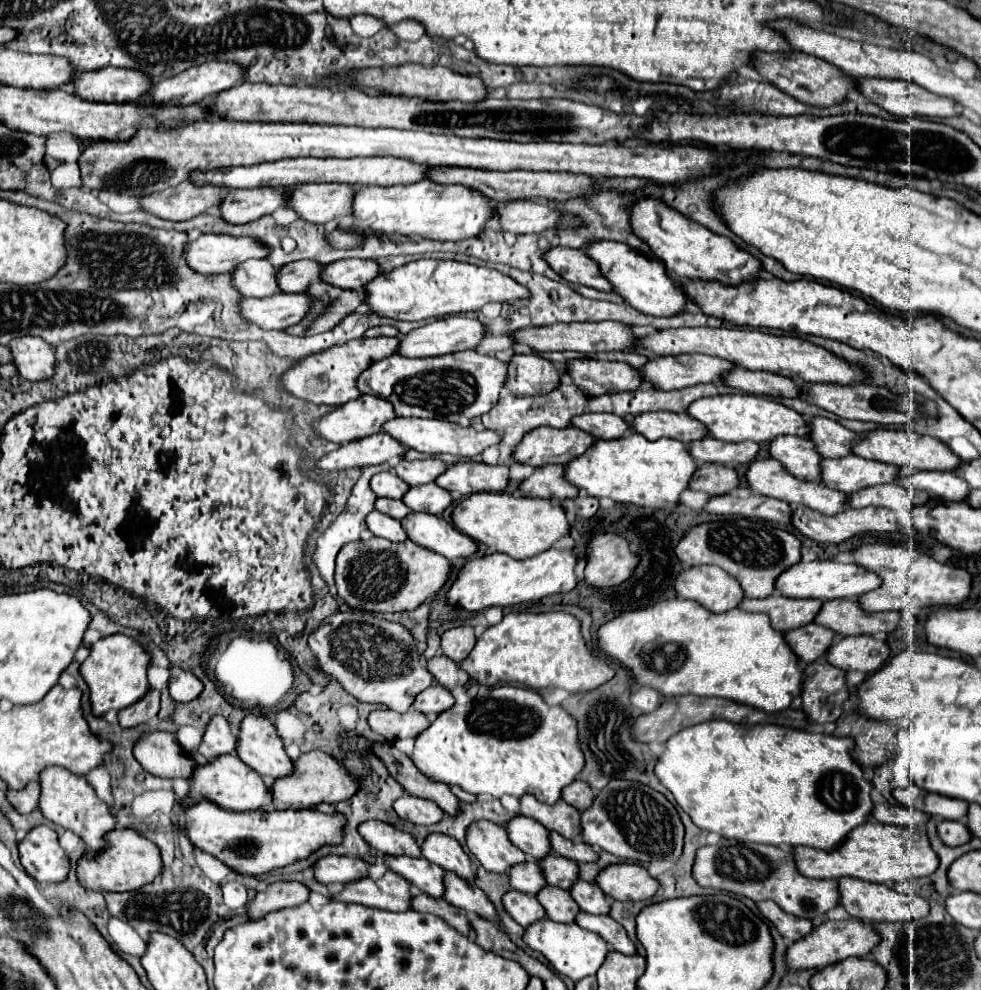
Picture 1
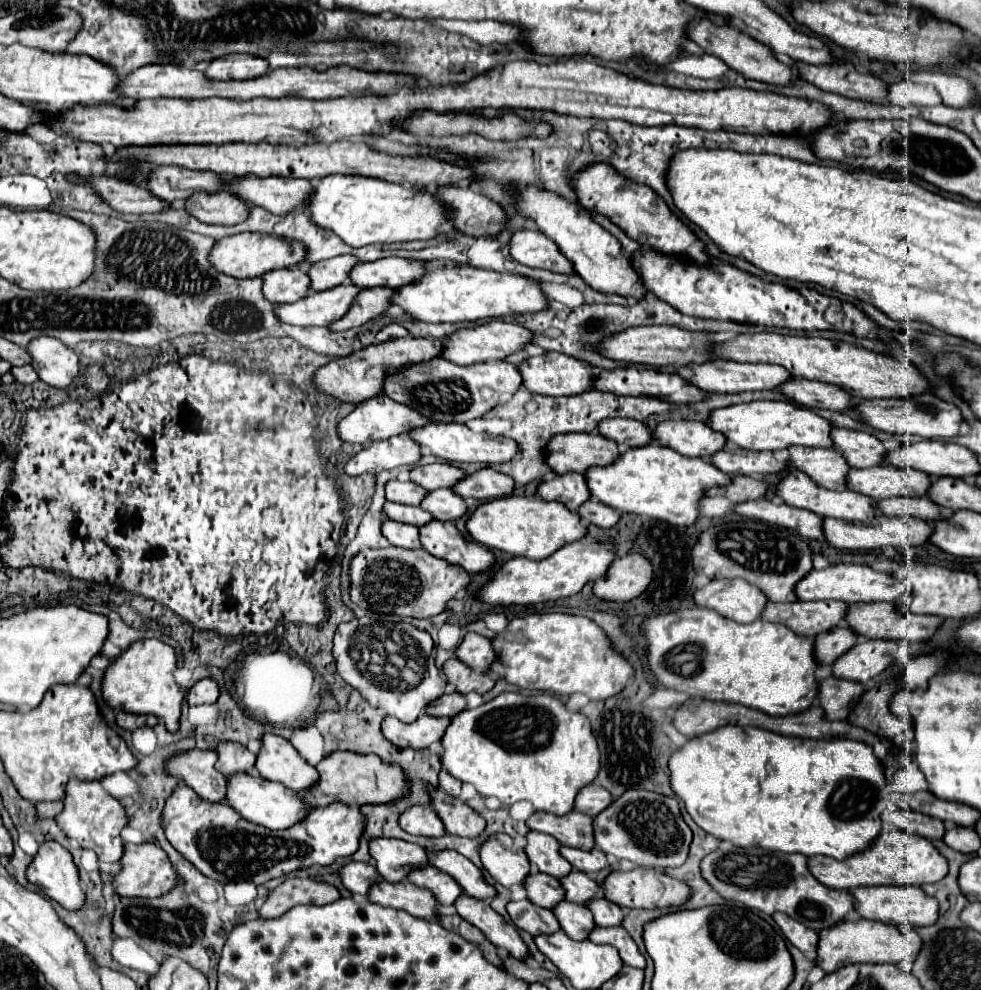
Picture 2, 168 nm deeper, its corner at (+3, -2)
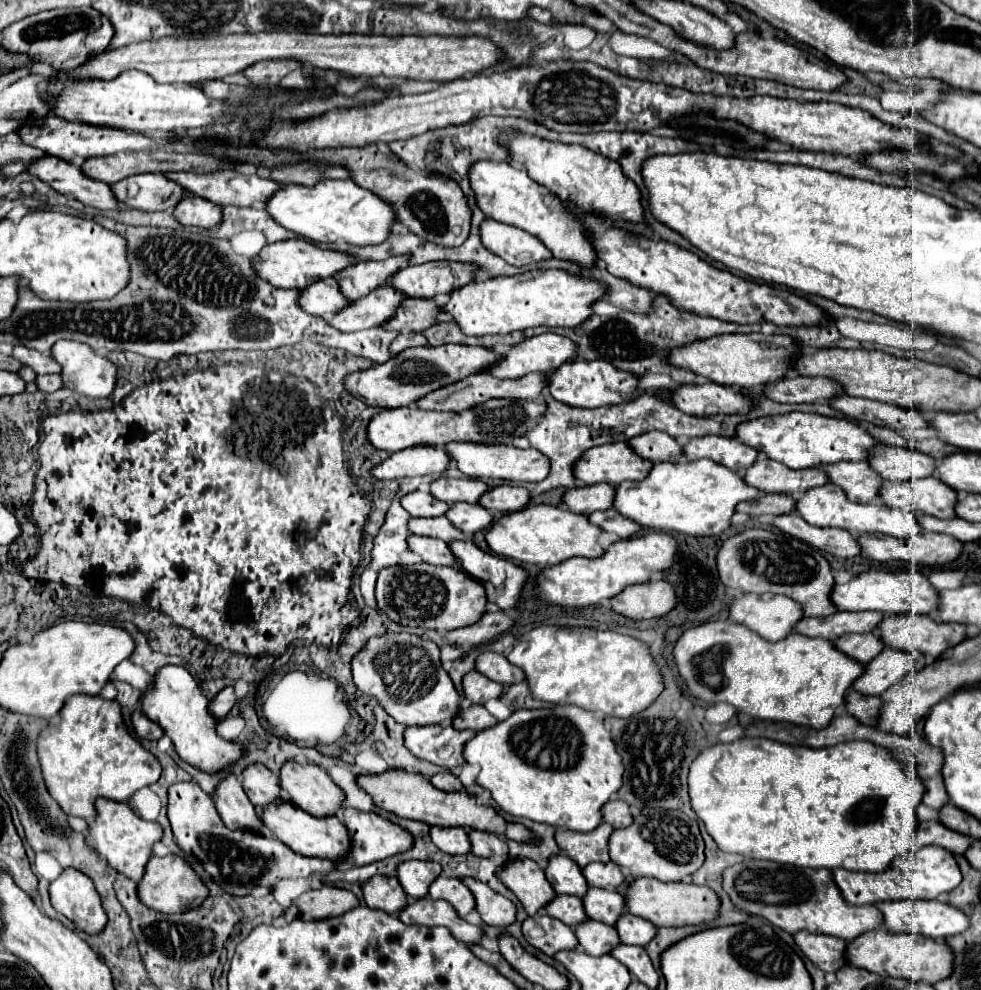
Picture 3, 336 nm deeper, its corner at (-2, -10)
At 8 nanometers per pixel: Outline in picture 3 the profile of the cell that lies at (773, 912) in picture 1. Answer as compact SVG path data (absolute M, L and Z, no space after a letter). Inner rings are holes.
M799 930L799 934L793 934L795 944L803 950L803 954L823 972L837 972L845 960L843 950L845 942L835 936L823 936L823 934L811 934L807 930Z

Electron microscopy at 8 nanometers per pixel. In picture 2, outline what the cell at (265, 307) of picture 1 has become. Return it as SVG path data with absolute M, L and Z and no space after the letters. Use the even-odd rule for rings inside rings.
M342 284L334 290L314 292L310 298L304 298L304 302L280 304L278 316L282 322L294 326L330 326L350 310L360 292L362 288L354 284Z

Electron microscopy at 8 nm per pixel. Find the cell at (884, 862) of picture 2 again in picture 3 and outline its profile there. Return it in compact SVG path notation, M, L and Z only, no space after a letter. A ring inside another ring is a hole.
M923 846L919 850L911 850L899 854L895 862L883 874L851 874L849 870L833 870L833 880L837 888L843 892L849 904L873 904L883 900L935 900L941 894L951 892L961 882L959 866L949 850L939 846Z

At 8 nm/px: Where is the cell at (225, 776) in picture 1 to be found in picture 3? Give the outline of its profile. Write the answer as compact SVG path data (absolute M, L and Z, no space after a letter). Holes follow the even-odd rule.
M281 800L281 802L271 802L271 806L267 806L267 810L261 810L259 818L261 818L263 826L267 826L267 830L271 830L271 834L277 840L281 840L283 844L287 844L291 850L295 850L299 854L337 860L343 854L347 854L347 850L349 850L347 828L335 816L315 818L313 814L307 814L305 810L297 808L295 804Z

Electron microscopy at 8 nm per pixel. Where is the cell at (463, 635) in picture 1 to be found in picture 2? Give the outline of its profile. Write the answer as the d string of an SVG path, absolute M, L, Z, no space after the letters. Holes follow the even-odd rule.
M468 632L462 640L462 644L456 648L456 658L462 660L472 670L486 672L496 662L496 652L488 638Z

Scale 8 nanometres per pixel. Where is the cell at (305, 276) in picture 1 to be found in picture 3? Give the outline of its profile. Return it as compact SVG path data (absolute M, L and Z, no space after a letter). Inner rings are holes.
M391 256L381 262L357 262L355 266L347 266L347 270L339 270L333 278L339 282L343 298L357 300L385 284L397 270L405 268L407 260L409 256Z

